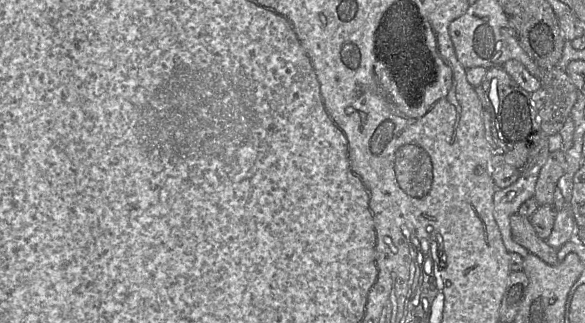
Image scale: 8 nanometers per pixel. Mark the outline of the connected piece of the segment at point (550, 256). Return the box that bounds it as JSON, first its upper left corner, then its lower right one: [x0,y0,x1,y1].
[510,213,559,266]

